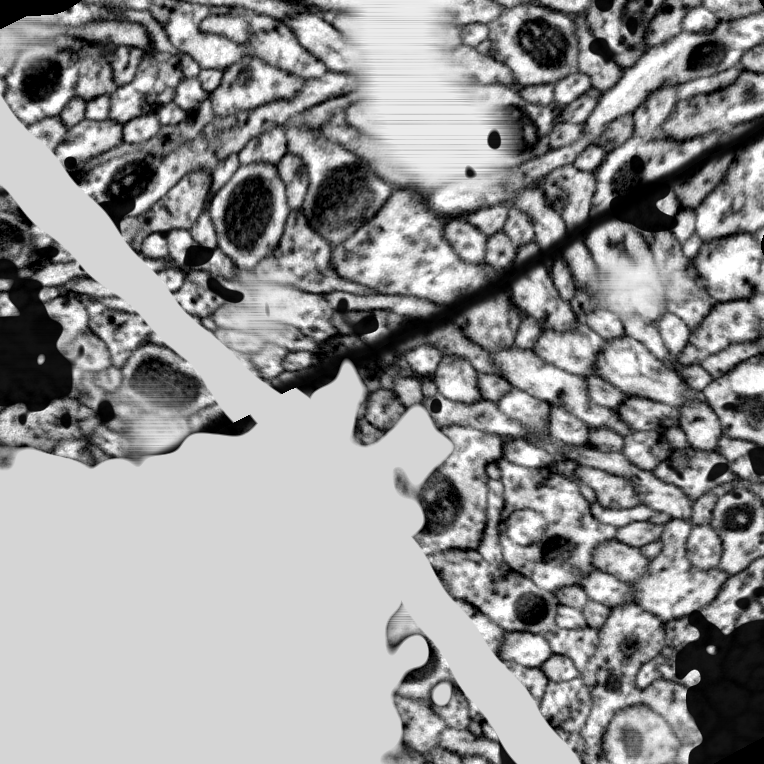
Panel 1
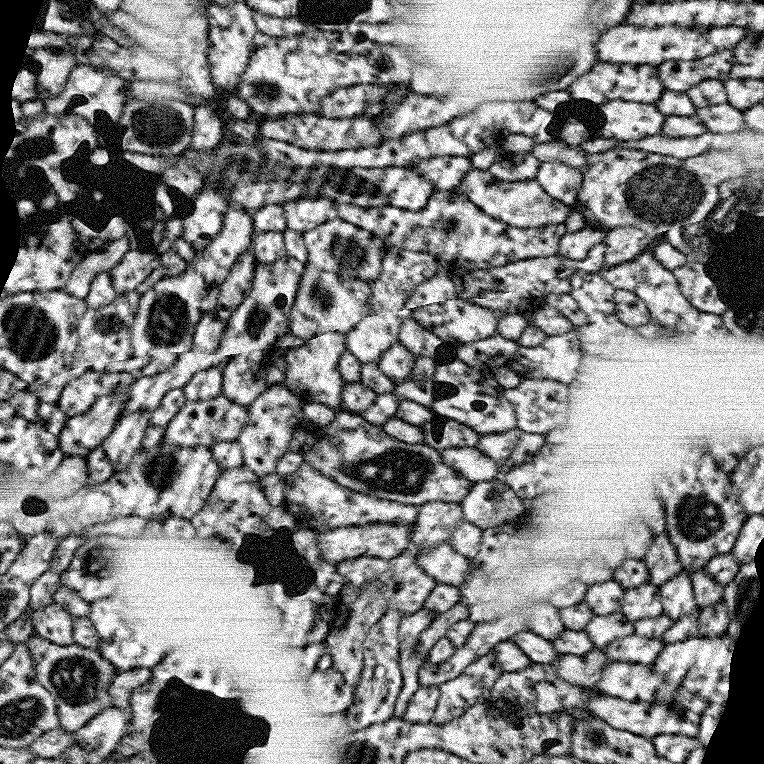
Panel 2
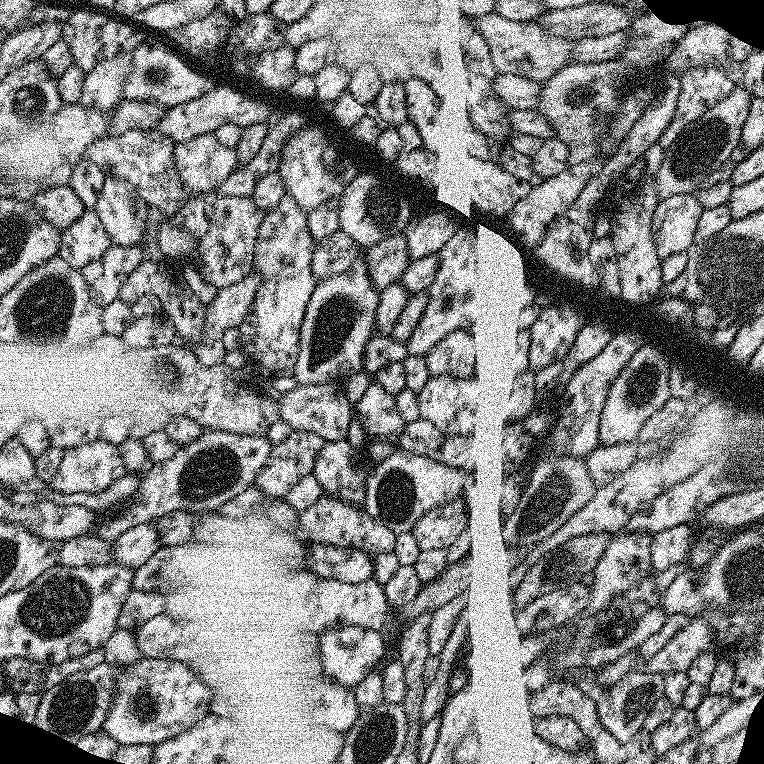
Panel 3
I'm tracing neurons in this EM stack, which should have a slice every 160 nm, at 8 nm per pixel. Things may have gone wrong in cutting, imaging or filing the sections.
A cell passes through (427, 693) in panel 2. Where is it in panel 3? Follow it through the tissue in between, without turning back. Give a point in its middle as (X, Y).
(136, 114)

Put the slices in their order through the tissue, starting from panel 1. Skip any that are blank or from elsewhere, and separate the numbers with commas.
1, 3, 2

